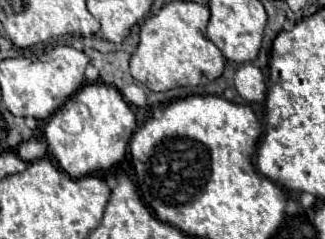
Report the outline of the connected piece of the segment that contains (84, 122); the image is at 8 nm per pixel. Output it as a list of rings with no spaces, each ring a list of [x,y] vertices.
[[[97,82],[85,84],[77,94],[73,94],[73,98],[69,98],[69,102],[49,118],[43,134],[57,164],[71,178],[83,178],[99,170],[109,170],[121,162],[135,128],[135,114],[125,104],[119,90]]]

